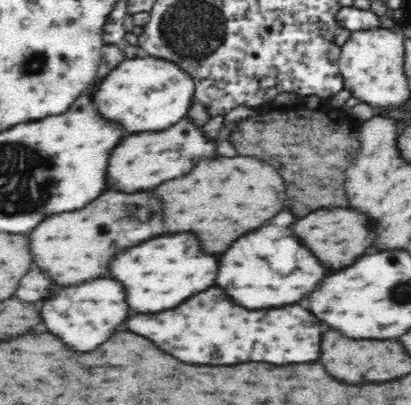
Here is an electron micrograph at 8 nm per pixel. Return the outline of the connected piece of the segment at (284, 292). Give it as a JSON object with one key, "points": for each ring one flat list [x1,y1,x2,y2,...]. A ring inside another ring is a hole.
{"points":[[283,210,267,226,243,236,221,256,217,282,237,304,249,310,259,310,259,306,297,304,299,298,303,298,303,294,311,294,311,290,315,290,315,282,327,274,327,268,315,262,311,250,291,234,291,222,295,222,295,214,291,214,291,210]]}

